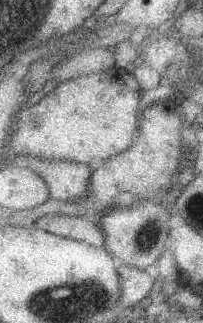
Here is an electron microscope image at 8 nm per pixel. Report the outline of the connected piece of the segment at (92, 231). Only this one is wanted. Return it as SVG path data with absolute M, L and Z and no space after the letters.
M50 214L37 218L34 225L43 232L68 238L75 242L83 242L93 248L101 248L105 244L104 233L96 220Z

